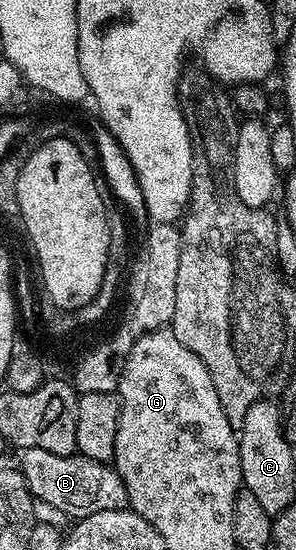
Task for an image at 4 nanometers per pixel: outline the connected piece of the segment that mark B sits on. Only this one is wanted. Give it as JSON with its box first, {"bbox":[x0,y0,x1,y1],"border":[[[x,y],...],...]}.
{"bbox":[18,448,128,520],"border":[[[30,448],[19,457],[18,469],[24,473],[33,499],[58,508],[69,519],[79,520],[94,516],[94,512],[114,512],[128,506],[126,484],[122,484],[122,476],[107,462],[90,460],[79,452],[70,456],[54,456],[54,452],[46,452],[42,448]]]}

